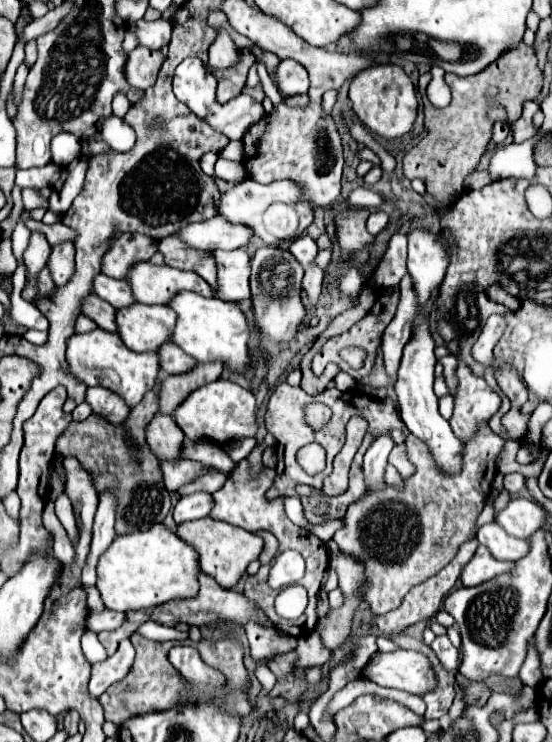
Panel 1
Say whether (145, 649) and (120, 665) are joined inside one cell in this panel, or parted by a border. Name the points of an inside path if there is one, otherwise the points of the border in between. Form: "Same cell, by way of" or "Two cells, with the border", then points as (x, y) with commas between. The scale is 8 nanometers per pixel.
Two cells, with the border (99, 699), (112, 685), (122, 682), (123, 678), (126, 678), (126, 675), (130, 672), (135, 659), (135, 647), (132, 645), (130, 638)

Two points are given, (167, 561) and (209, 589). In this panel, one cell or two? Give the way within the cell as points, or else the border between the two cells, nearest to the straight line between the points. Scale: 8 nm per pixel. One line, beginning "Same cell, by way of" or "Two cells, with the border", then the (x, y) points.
Two cells, with the border (126, 614), (128, 611), (153, 609), (158, 605), (166, 604), (168, 601), (191, 599), (198, 596), (200, 590), (198, 575), (201, 572)

